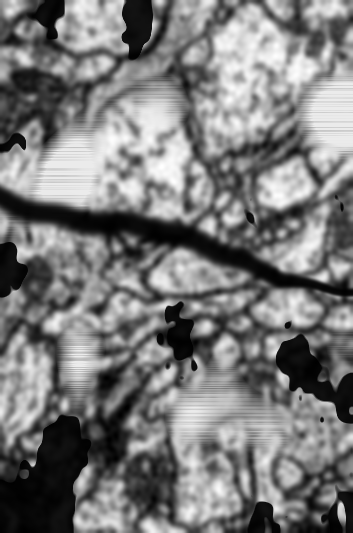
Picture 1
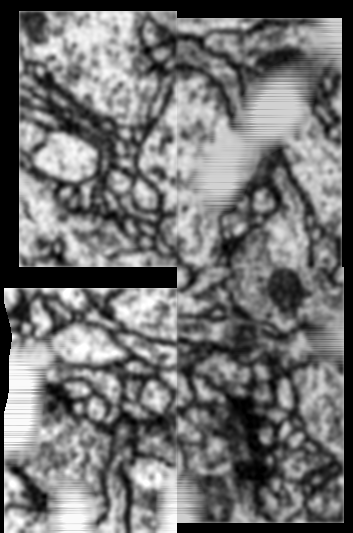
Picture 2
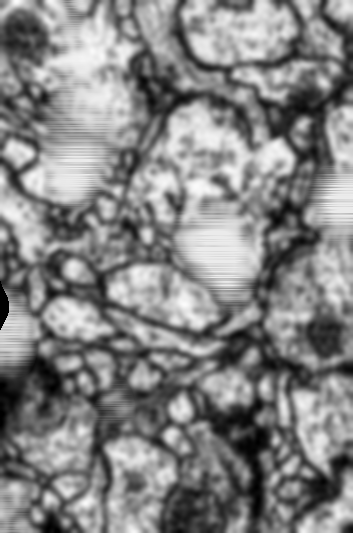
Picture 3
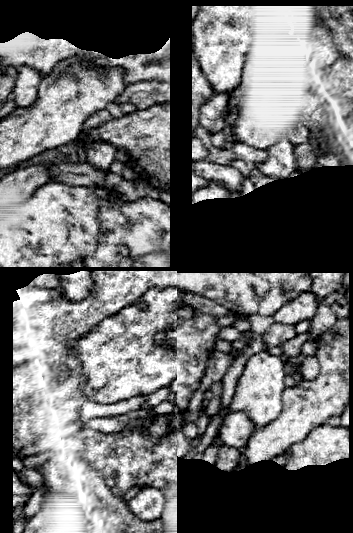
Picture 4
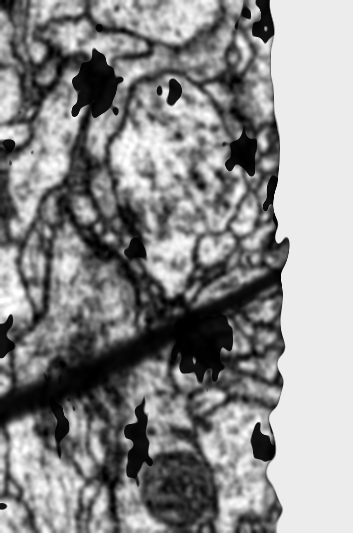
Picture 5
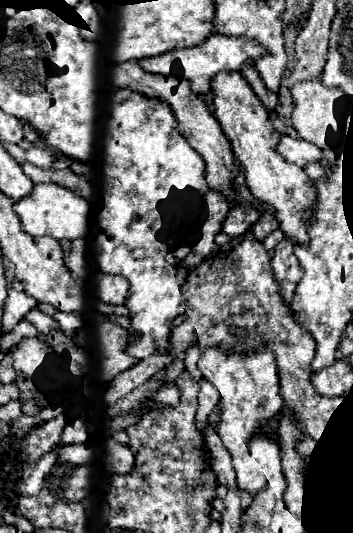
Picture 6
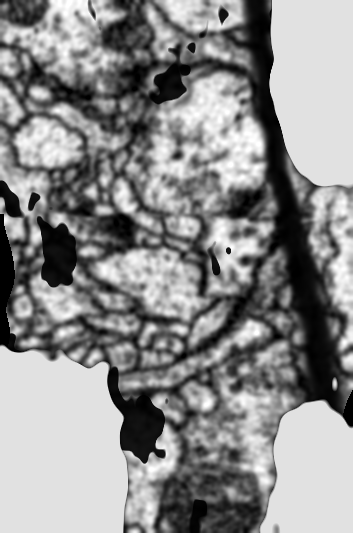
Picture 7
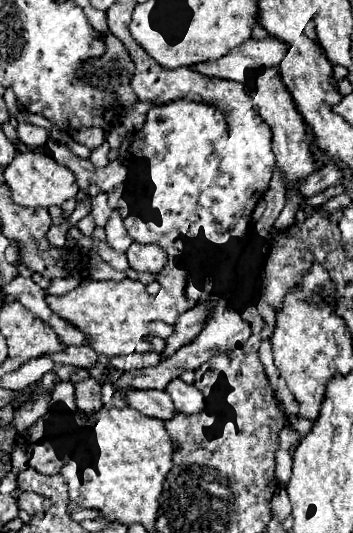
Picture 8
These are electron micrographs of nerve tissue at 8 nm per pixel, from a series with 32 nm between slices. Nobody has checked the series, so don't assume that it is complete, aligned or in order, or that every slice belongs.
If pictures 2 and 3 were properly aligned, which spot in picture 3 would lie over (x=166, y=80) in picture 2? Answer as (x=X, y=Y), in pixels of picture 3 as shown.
(x=161, y=113)

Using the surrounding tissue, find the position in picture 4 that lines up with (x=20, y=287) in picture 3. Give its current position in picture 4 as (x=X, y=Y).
(x=239, y=169)

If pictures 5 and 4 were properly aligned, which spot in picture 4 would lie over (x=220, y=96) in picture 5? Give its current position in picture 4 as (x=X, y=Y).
(x=177, y=297)

